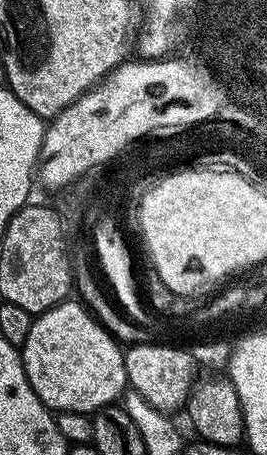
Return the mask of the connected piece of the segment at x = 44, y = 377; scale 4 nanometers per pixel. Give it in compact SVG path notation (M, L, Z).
M78 300L61 302L38 315L29 328L29 340L21 348L29 384L47 409L88 416L124 397L129 383L123 355L120 343Z

